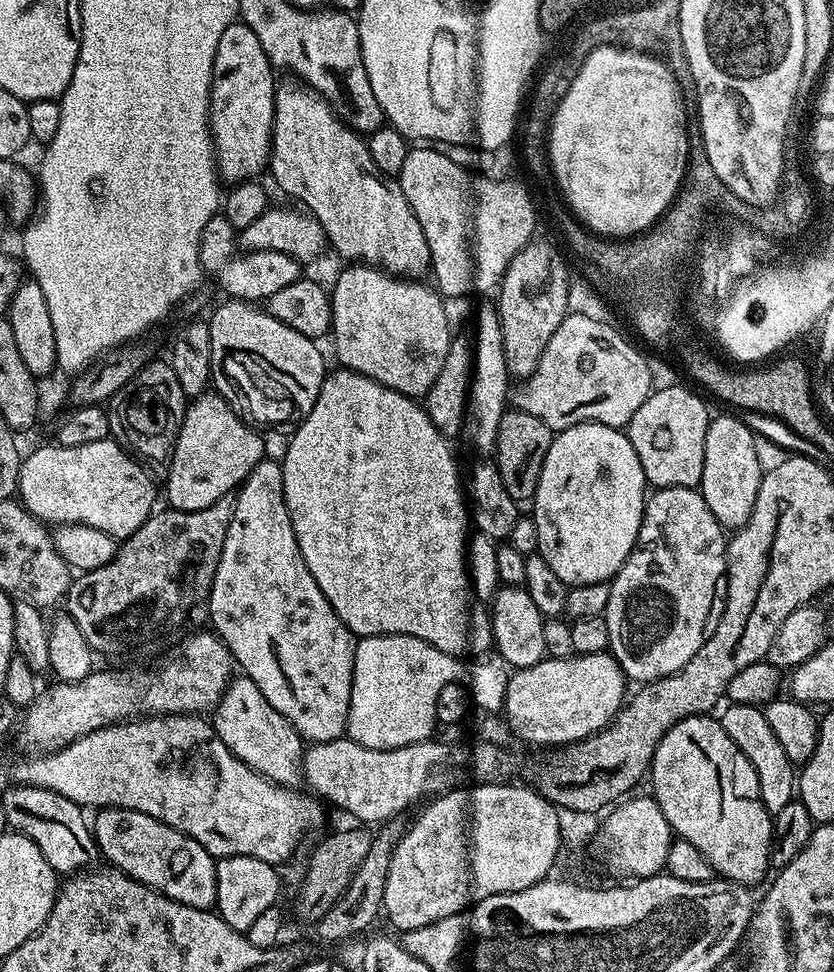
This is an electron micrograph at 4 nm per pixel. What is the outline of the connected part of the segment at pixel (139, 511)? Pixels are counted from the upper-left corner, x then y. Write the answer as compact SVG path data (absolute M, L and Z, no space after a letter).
M111 438L65 448L49 442L45 448L36 448L21 459L18 500L45 525L85 524L122 542L157 507L156 488L143 467L147 468L123 444Z

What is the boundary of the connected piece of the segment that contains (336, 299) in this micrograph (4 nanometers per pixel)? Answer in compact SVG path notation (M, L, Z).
M363 262L349 264L352 265L337 274L336 285L330 288L330 341L336 347L339 367L362 374L403 396L427 397L454 339L444 309L445 298L431 283L393 276Z

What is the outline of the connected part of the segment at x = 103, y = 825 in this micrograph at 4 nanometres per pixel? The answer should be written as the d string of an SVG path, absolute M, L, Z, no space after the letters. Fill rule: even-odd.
M101 808L95 813L96 821L91 821L92 835L96 838L96 847L101 857L105 856L107 863L119 872L124 872L130 878L150 886L174 902L182 902L191 908L212 910L216 907L216 860L194 838L186 833L174 830L158 818L150 818L150 814L142 814L129 808Z

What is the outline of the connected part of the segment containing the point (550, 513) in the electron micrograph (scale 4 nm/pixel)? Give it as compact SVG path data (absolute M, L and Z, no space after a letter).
M575 424L563 428L553 435L550 450L546 450L538 490L530 501L530 515L534 526L538 526L536 552L546 558L550 570L569 586L611 581L636 544L646 503L644 488L642 462L638 462L634 446L621 429L605 424Z

